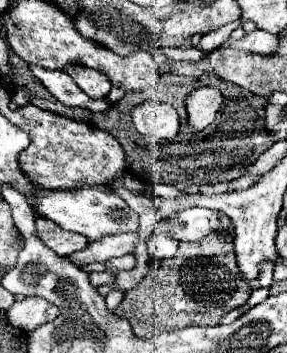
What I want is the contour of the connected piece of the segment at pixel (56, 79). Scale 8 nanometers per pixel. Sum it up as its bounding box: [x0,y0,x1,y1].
[29,65,110,111]

